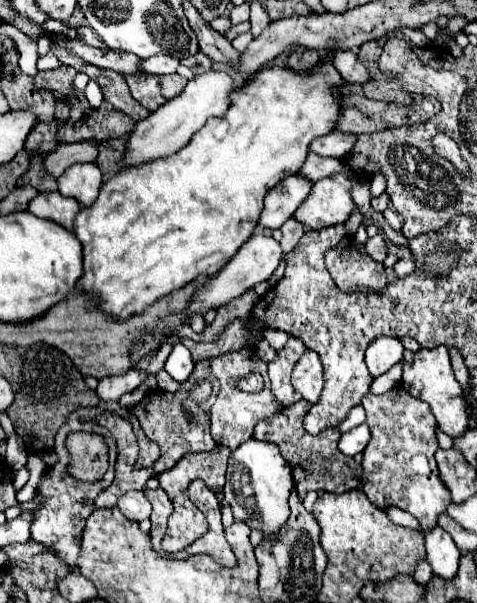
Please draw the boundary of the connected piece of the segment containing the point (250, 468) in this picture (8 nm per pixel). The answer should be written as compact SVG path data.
M244 442L232 452L232 462L228 462L224 498L232 508L234 522L246 522L250 528L260 530L264 536L278 534L278 530L290 518L288 498L294 488L292 472L288 462L280 456L278 446L270 442Z

